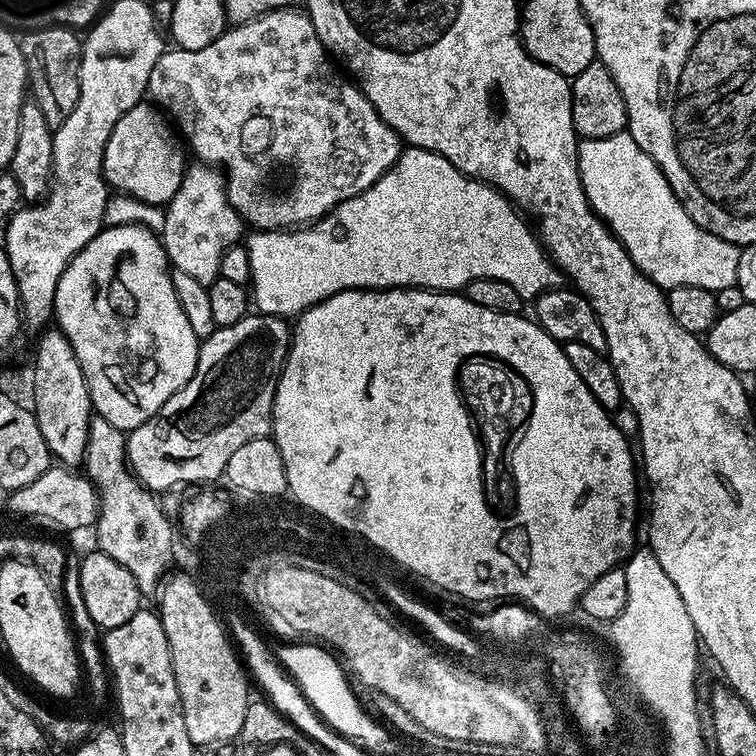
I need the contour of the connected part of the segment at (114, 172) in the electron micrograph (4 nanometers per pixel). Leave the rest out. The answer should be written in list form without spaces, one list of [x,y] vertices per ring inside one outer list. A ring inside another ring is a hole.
[[[151,102],[135,104],[126,110],[126,114],[122,114],[122,118],[118,118],[118,126],[114,126],[110,142],[106,142],[104,180],[109,189],[117,193],[124,193],[144,203],[167,206],[174,194],[178,194],[178,186],[182,186],[186,167],[184,152],[186,156],[181,137],[157,105]]]

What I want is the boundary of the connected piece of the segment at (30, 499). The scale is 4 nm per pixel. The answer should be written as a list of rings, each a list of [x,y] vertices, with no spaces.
[[[50,466],[42,474],[38,474],[38,478],[30,482],[30,486],[11,489],[7,496],[10,511],[17,512],[20,516],[45,520],[46,523],[53,524],[56,528],[65,528],[68,532],[76,532],[79,528],[91,529],[100,512],[100,498],[95,484],[87,475],[68,466]]]

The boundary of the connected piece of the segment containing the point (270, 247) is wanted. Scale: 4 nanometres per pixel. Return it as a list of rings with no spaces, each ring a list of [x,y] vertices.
[[[411,146],[405,147],[401,151],[400,157],[394,162],[394,166],[390,166],[390,170],[386,170],[386,174],[382,174],[382,178],[378,178],[378,182],[374,182],[374,186],[370,186],[362,194],[358,194],[354,198],[346,198],[343,202],[340,203],[334,210],[327,212],[323,218],[316,221],[315,224],[311,226],[301,226],[295,230],[256,230],[253,231],[247,237],[246,240],[246,249],[250,256],[250,274],[252,275],[250,281],[250,300],[254,305],[255,311],[261,316],[279,316],[281,318],[295,318],[304,312],[308,308],[313,308],[315,304],[321,304],[326,298],[330,298],[334,294],[339,292],[345,292],[346,290],[354,290],[355,288],[362,288],[365,290],[383,290],[386,288],[427,288],[433,292],[456,292],[457,290],[463,290],[463,288],[468,285],[470,282],[474,282],[478,278],[498,278],[498,282],[506,282],[509,286],[514,286],[514,290],[518,290],[518,294],[526,302],[535,301],[536,297],[541,296],[542,293],[548,292],[552,288],[561,287],[562,284],[562,273],[555,264],[552,263],[552,257],[544,251],[544,245],[540,243],[537,233],[532,232],[528,229],[529,221],[525,219],[523,215],[518,211],[515,204],[512,203],[508,197],[503,196],[502,193],[496,188],[491,188],[488,184],[483,184],[480,180],[474,180],[471,176],[462,174],[458,171],[452,163],[449,162],[446,158],[442,158],[438,154],[434,154],[430,150],[422,150],[421,148],[413,148]]]

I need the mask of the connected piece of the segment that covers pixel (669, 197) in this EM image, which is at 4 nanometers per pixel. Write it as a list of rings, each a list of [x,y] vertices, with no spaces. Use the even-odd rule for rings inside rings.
[[[625,130],[610,138],[581,139],[578,144],[578,170],[592,209],[623,242],[634,266],[638,266],[638,270],[659,288],[667,290],[678,286],[702,286],[716,293],[736,286],[741,249],[702,230],[698,222],[694,222],[694,218],[686,214],[682,202],[678,202],[670,182],[666,182],[654,158],[650,158],[650,154],[646,154],[646,150],[642,150],[638,142],[634,142],[629,132]]]

